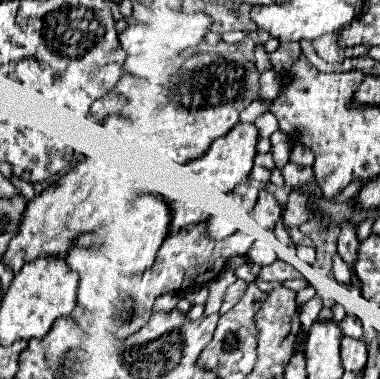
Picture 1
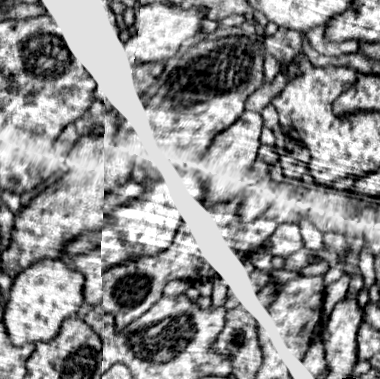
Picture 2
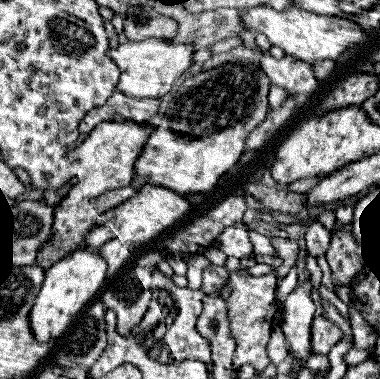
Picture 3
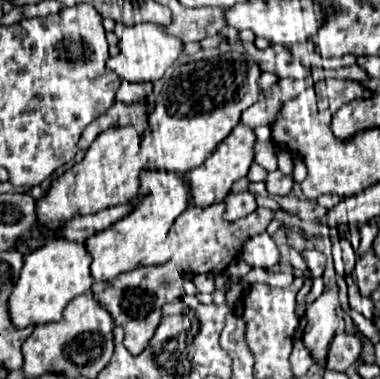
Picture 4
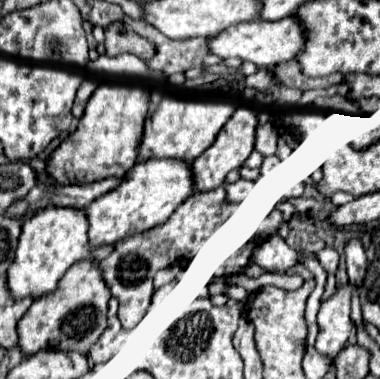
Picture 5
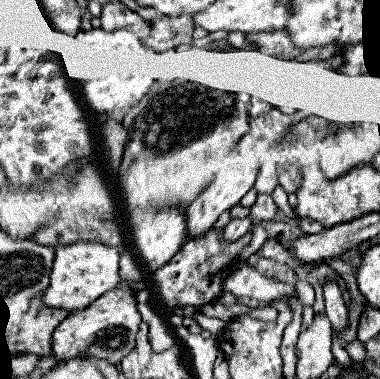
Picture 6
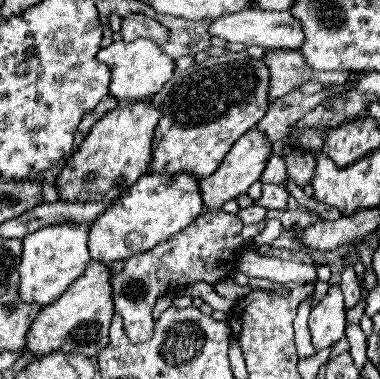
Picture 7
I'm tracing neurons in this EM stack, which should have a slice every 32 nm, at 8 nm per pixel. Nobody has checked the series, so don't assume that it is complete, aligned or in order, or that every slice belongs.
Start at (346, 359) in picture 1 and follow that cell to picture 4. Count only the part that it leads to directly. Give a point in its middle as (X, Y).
(345, 349)

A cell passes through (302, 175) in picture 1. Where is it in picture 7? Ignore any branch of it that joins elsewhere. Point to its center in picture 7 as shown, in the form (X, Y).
(276, 198)

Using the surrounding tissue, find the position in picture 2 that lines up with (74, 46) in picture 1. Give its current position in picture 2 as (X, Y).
(48, 70)

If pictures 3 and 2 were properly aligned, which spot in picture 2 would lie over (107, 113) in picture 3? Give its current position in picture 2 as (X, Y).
(84, 127)

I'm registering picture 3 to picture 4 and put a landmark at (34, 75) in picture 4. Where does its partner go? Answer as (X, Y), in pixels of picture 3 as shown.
(34, 54)

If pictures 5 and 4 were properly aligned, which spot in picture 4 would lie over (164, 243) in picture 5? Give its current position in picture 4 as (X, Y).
(168, 277)

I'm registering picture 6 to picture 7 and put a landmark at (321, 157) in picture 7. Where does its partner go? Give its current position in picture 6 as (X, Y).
(311, 171)

